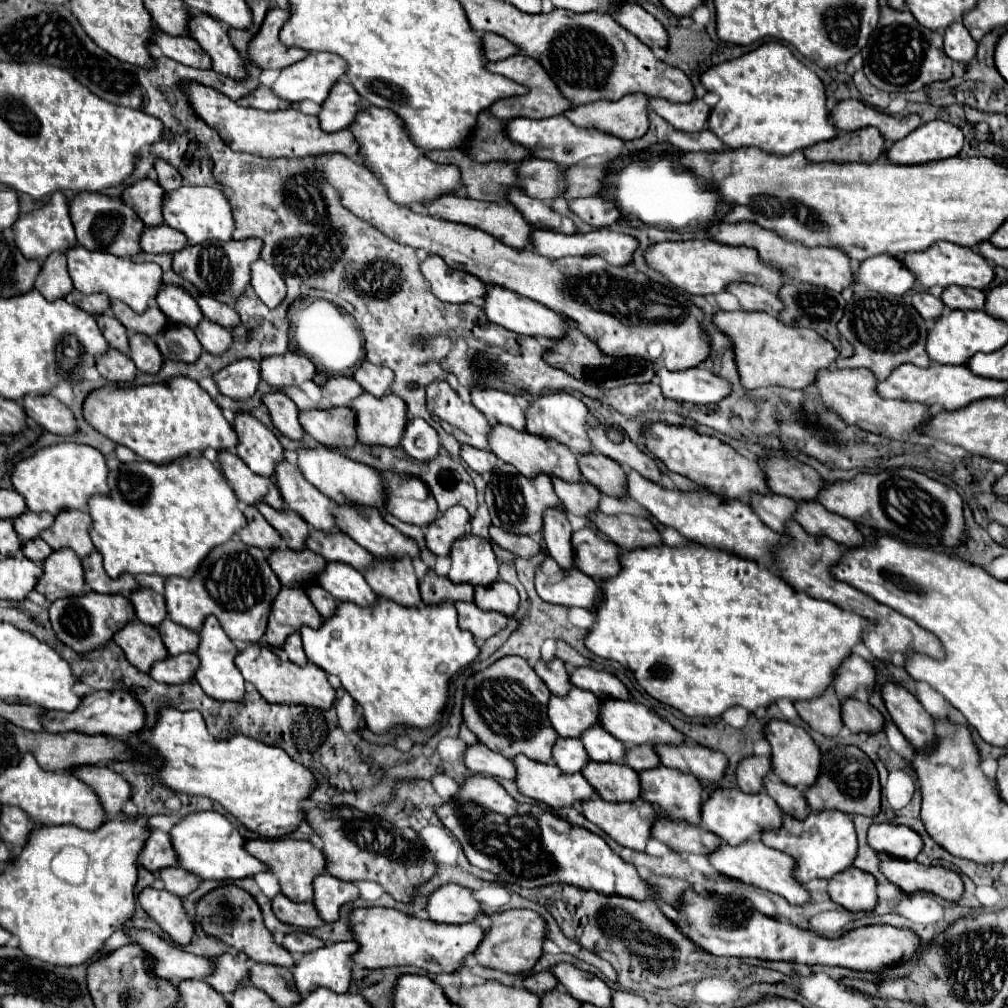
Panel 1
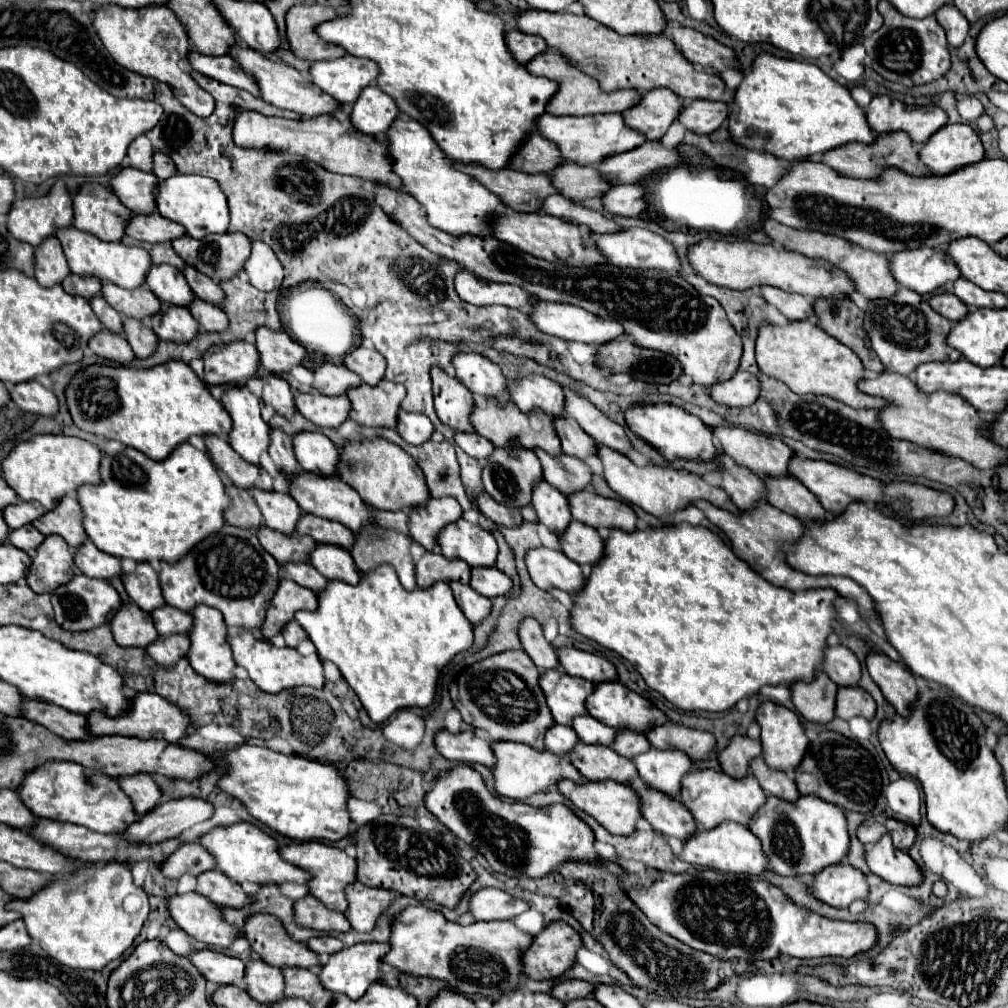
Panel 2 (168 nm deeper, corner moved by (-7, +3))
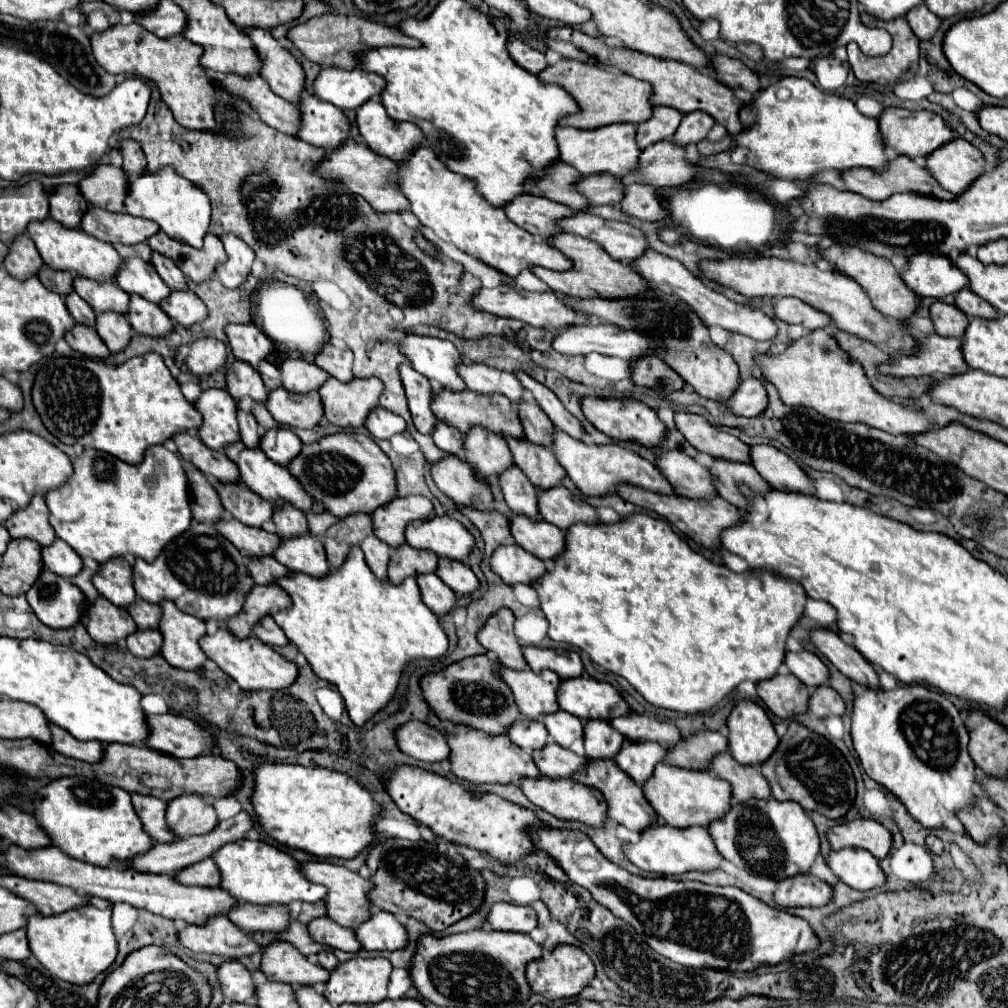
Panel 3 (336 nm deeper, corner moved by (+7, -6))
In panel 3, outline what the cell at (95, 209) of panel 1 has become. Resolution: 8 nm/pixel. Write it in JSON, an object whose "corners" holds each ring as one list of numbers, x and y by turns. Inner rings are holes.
{"corners":[[58,185,50,195,50,217,64,227,78,227,88,203,76,185]]}

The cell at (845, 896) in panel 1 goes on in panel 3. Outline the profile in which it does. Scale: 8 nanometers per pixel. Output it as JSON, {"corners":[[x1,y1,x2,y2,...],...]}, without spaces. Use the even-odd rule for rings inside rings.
{"corners":[[810,873,786,877,774,891,774,903,780,907,820,907,830,899,832,887]]}

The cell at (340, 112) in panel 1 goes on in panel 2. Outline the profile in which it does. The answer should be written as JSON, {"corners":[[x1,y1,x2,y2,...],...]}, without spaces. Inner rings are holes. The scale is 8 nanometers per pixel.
{"corners":[[366,86,360,92,358,100,352,104,350,122,354,124,354,128,358,128,358,132,384,134,398,114,400,110,388,94,384,94,376,86]]}

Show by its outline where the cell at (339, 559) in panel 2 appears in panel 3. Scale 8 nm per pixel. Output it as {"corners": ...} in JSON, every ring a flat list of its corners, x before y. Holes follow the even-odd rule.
{"corners":[[312,533,282,539,274,559,288,567,288,571,306,573,312,577,324,577,330,569,322,541]]}

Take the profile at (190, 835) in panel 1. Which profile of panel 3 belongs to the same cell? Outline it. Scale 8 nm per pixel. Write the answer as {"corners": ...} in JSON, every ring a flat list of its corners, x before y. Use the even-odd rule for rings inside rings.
{"corners":[[242,839,236,843,228,843,222,849,218,849,212,859,220,867,222,887,228,889,232,897,244,903,258,903,258,905,272,905,272,903,288,905,292,901,316,903,322,901,328,891,324,889,324,885,310,883,300,871,300,863,296,859,292,859,278,847,262,841]]}

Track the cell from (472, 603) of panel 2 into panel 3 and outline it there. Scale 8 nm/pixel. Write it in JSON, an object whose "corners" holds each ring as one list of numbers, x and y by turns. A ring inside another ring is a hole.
{"corners":[[424,573,416,577,418,587,420,587,420,595,424,605,434,611,436,615,444,615,454,607,454,591,448,589,448,585,444,585,444,581,440,581,438,575,434,573]]}

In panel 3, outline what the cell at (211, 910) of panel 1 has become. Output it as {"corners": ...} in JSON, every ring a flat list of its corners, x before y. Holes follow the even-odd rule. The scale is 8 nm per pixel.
{"corners":[[276,941,264,947,262,973,268,981,282,981,290,985,314,985,326,983,330,971,310,963,294,945]]}

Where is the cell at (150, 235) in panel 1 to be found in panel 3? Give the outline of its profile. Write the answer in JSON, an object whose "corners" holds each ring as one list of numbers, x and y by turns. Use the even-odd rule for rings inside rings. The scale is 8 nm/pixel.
{"corners":[[88,205,80,223,82,231,106,241,136,245,158,233,158,225,148,219,136,219,128,213,108,213,106,209]]}

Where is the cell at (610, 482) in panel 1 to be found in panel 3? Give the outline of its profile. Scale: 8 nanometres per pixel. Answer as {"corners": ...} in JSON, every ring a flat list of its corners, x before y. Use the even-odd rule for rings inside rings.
{"corners":[[522,399,516,403,516,407,520,413,522,427,524,427,524,437,530,443,550,447,554,427,552,427,552,421,546,417,546,413,536,405,536,401,534,399]]}

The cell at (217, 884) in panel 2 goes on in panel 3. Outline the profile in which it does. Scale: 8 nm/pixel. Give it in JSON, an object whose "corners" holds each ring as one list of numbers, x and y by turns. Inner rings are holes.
{"corners":[[238,903,230,913,230,921,236,923,240,929,252,931,268,931,268,933,282,933,290,925,290,911,286,905,248,905]]}

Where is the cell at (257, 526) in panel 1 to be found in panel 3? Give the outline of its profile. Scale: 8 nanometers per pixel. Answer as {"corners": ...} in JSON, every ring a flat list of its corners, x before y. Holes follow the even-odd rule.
{"corners":[[190,467,186,469,186,477,190,483,190,497,192,497,192,515,202,523,216,523,224,517,224,509,214,485,206,479,204,473]]}

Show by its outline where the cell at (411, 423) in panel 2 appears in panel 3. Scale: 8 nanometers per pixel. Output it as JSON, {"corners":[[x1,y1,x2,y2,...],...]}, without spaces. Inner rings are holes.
{"corners":[[378,405,376,409,372,409,372,413,368,413,364,427,374,439,390,439,392,435,406,431,406,421]]}

